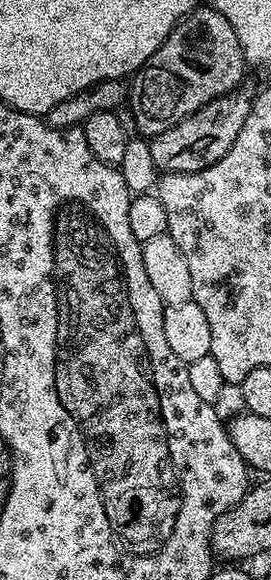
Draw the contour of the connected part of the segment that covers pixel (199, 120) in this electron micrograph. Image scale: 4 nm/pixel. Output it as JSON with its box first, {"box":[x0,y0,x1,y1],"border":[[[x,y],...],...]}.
{"box":[148,89,253,173],"border":[[[245,89],[229,91],[185,119],[180,119],[171,129],[152,136],[148,142],[156,170],[161,173],[195,173],[207,169],[207,165],[215,165],[215,161],[219,161],[219,157],[223,157],[223,153],[235,145],[235,137],[239,137],[239,129],[243,129],[243,121],[247,121],[247,113],[251,113],[252,104],[253,95],[245,92]]]}

